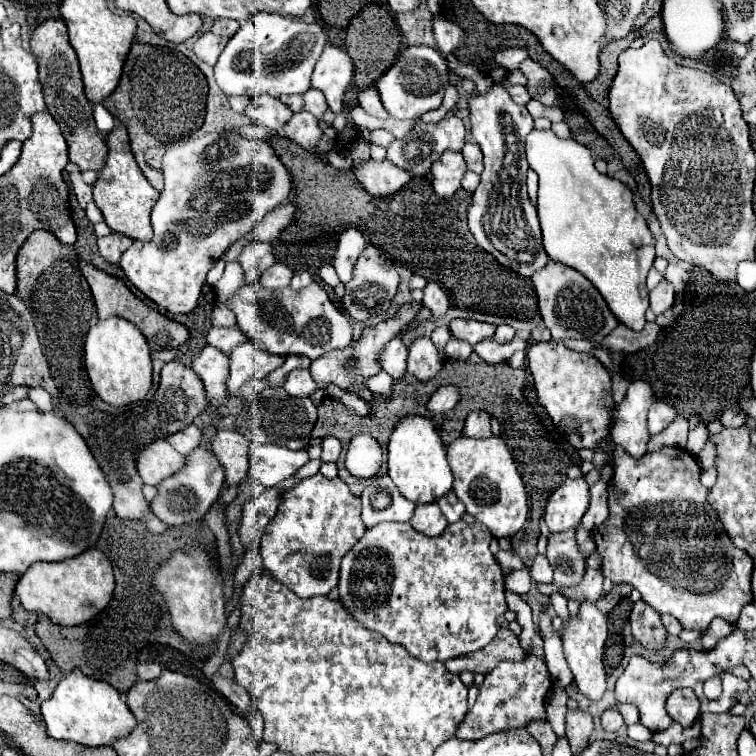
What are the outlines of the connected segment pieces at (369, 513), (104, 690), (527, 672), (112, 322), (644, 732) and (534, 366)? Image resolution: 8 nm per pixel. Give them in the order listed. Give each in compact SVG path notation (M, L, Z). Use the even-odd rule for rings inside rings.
M388 474L374 476L362 492L362 520L366 528L372 528L384 520L408 522L414 508L416 506L398 492Z
M72 670L70 674L66 674L56 686L52 698L42 702L42 718L52 738L78 742L90 748L110 746L118 738L128 736L136 726L136 718L120 698L118 690L106 682L92 680L80 674L80 670Z
M528 654L522 662L500 662L482 682L480 694L470 708L470 712L464 716L464 720L458 724L456 736L462 740L476 740L484 738L486 734L494 734L500 730L510 730L510 728L524 728L524 722L530 724L534 720L546 720L546 696L552 690L552 680L550 672L544 664L534 654Z
M116 316L108 320L100 320L88 332L84 348L86 348L84 350L86 372L90 376L92 388L106 404L122 408L142 400L150 392L152 388L150 346L144 334L136 326L132 326L132 322Z
M641 723L629 725L627 735L630 738L634 738L634 740L650 740L650 738L652 738L652 732Z
M534 342L528 350L528 368L534 376L534 386L540 404L548 410L556 428L576 448L594 450L608 438L612 426L612 380L590 354L568 350L562 342Z

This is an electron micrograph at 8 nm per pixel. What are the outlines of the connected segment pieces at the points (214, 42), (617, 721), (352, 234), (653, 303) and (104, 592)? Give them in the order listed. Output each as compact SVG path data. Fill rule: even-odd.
M204 32L204 34L194 42L194 54L196 54L200 60L204 60L206 64L214 66L216 60L218 60L218 54L224 50L226 42L228 42L228 40L222 38L222 36L216 36L216 34L212 34L212 32Z
M610 708L610 710L606 710L602 714L602 726L608 732L616 732L620 726L624 726L624 718L622 718L622 714L616 708Z
M350 226L350 230L342 234L342 238L338 242L336 258L334 258L334 268L336 268L342 284L348 284L352 280L354 264L356 264L360 252L364 250L364 246L366 246L364 236L354 226Z
M664 280L660 282L652 292L650 292L650 310L654 314L662 314L666 312L668 308L672 308L674 304L674 288Z
M90 548L64 562L36 562L16 584L16 596L30 612L46 614L54 624L78 626L100 614L114 596L114 572L104 552Z

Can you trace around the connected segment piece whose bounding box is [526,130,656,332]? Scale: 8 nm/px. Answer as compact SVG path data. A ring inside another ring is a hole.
M532 130L526 138L526 156L530 168L540 178L538 188L538 218L544 234L544 248L550 260L564 262L582 272L602 294L608 308L622 324L640 332L644 328L644 314L648 310L646 274L654 262L654 236L646 220L634 206L632 190L606 174L600 174L594 166L590 150L574 138L558 138L552 130Z

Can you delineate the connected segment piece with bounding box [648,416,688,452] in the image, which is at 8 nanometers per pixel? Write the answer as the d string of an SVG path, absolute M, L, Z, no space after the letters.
M676 416L674 422L658 436L652 436L650 444L648 444L648 452L660 450L664 446L684 448L688 438L688 420L682 416Z

